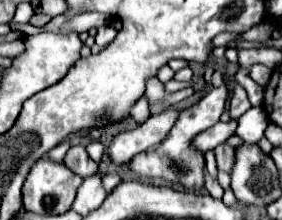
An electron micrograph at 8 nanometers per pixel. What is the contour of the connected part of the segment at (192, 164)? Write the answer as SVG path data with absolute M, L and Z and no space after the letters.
M221 86L221 88L213 88L199 104L195 104L189 110L183 110L181 116L177 118L175 126L171 128L171 132L165 138L165 144L153 146L151 150L139 154L137 158L133 158L129 162L129 168L133 172L147 172L147 174L137 174L141 178L161 178L165 182L175 182L175 184L183 184L187 190L201 190L203 188L203 168L205 168L205 158L201 152L191 148L191 140L211 128L213 124L219 122L223 110L225 110L225 102L229 98L229 88Z

